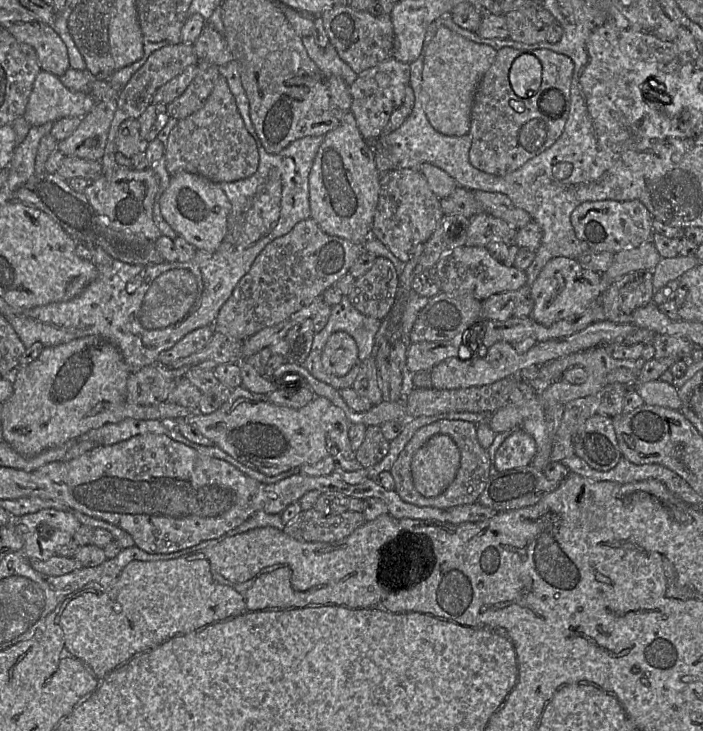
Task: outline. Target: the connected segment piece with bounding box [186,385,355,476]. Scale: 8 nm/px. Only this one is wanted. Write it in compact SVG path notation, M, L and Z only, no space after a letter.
M242 385L232 389L227 401L211 414L194 414L187 421L216 446L243 465L267 476L275 476L292 468L315 464L329 457L340 455L344 459L354 458L349 439L350 422L344 411L325 397L316 396L307 405L293 409L279 406L263 399L263 394L253 394Z

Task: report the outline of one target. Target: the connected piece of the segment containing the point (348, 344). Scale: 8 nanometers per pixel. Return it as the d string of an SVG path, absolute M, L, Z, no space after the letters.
M334 332L323 348L321 362L327 374L345 376L359 362L356 341L346 332Z

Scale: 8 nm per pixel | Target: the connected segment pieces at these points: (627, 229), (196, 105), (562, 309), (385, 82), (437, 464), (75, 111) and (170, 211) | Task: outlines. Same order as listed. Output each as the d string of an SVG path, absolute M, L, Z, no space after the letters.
M638 200L587 201L577 206L571 214L571 223L578 239L586 242L590 249L616 254L622 250L640 246L651 239L653 217Z
M199 61L198 72L181 96L167 105L167 113L177 120L185 119L201 109L219 78L219 66Z
M556 257L544 266L531 286L530 298L534 306L530 317L539 324L552 325L584 312L603 290L601 274L585 269L576 259Z
M392 57L362 72L349 86L352 97L351 111L362 136L371 145L382 135L392 113L403 104L405 89L409 84L410 64Z
M435 435L421 447L411 461L416 490L424 497L442 494L455 479L461 455L448 435Z
M41 70L33 83L23 117L30 126L40 126L66 117L84 117L95 105L95 101L84 92L67 88L57 75Z
M188 172L177 173L171 176L159 204L165 221L197 249L212 252L222 243L227 233L231 203L219 183Z

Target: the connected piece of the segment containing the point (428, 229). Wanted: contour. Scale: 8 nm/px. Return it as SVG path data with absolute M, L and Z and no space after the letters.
M393 169L381 176L371 236L385 244L398 259L407 262L415 249L431 237L443 216L440 198L430 189L419 169Z

